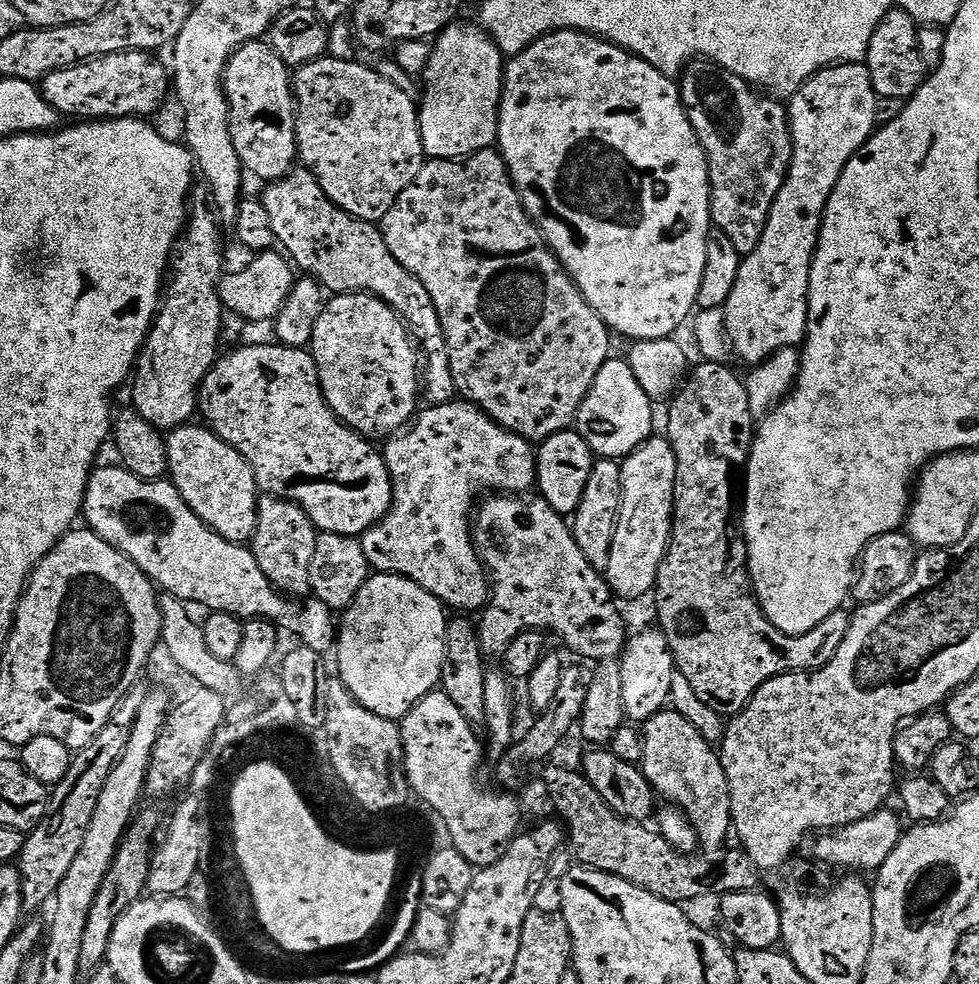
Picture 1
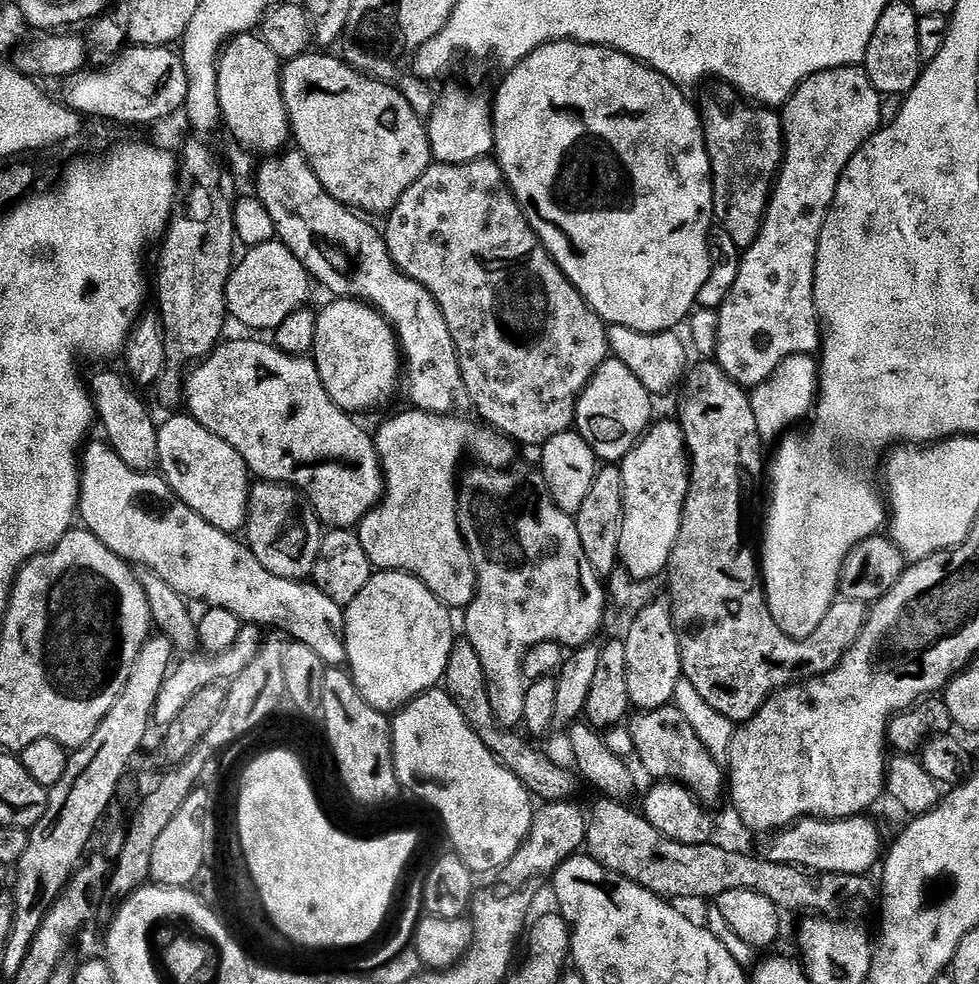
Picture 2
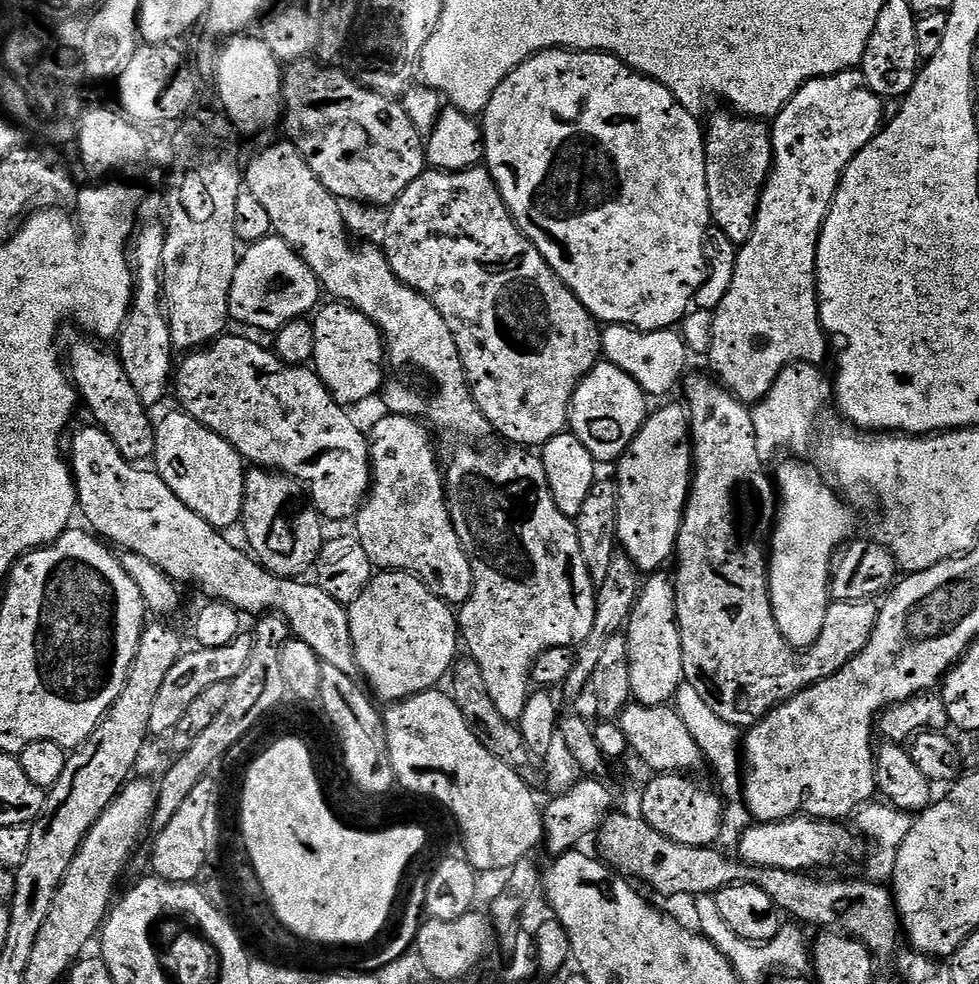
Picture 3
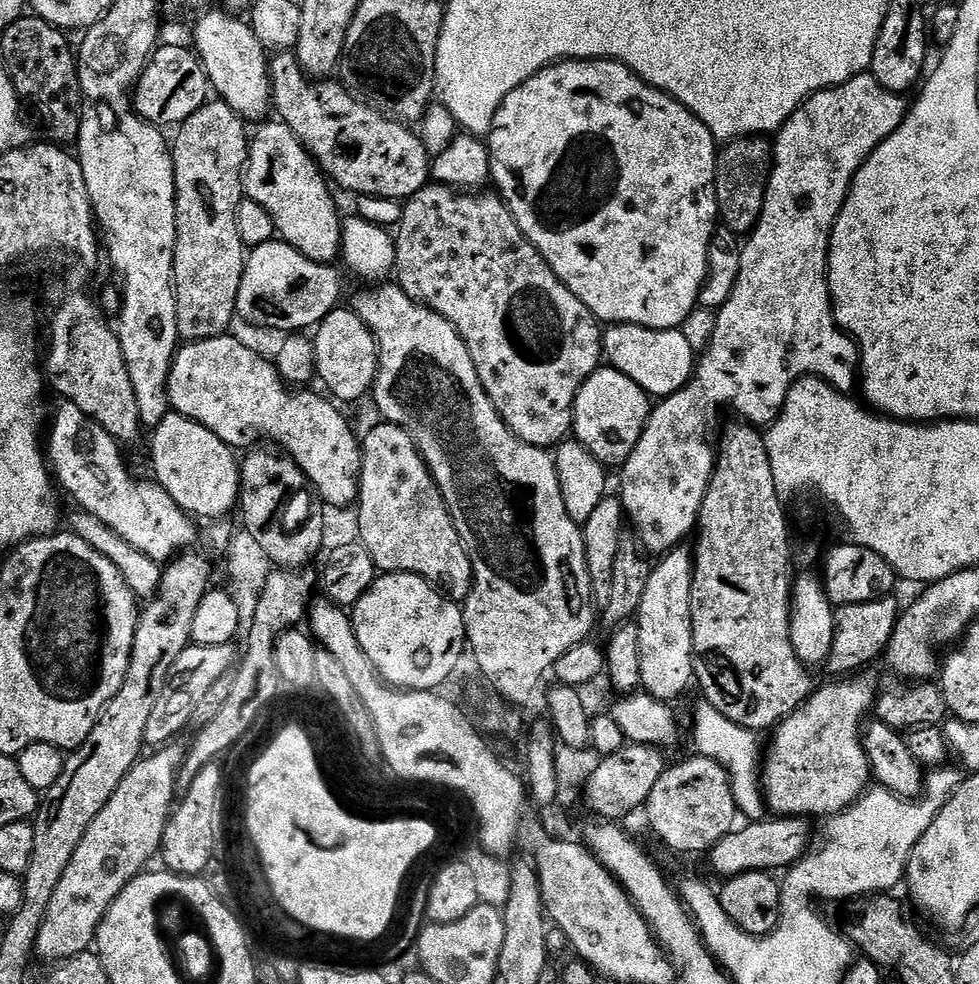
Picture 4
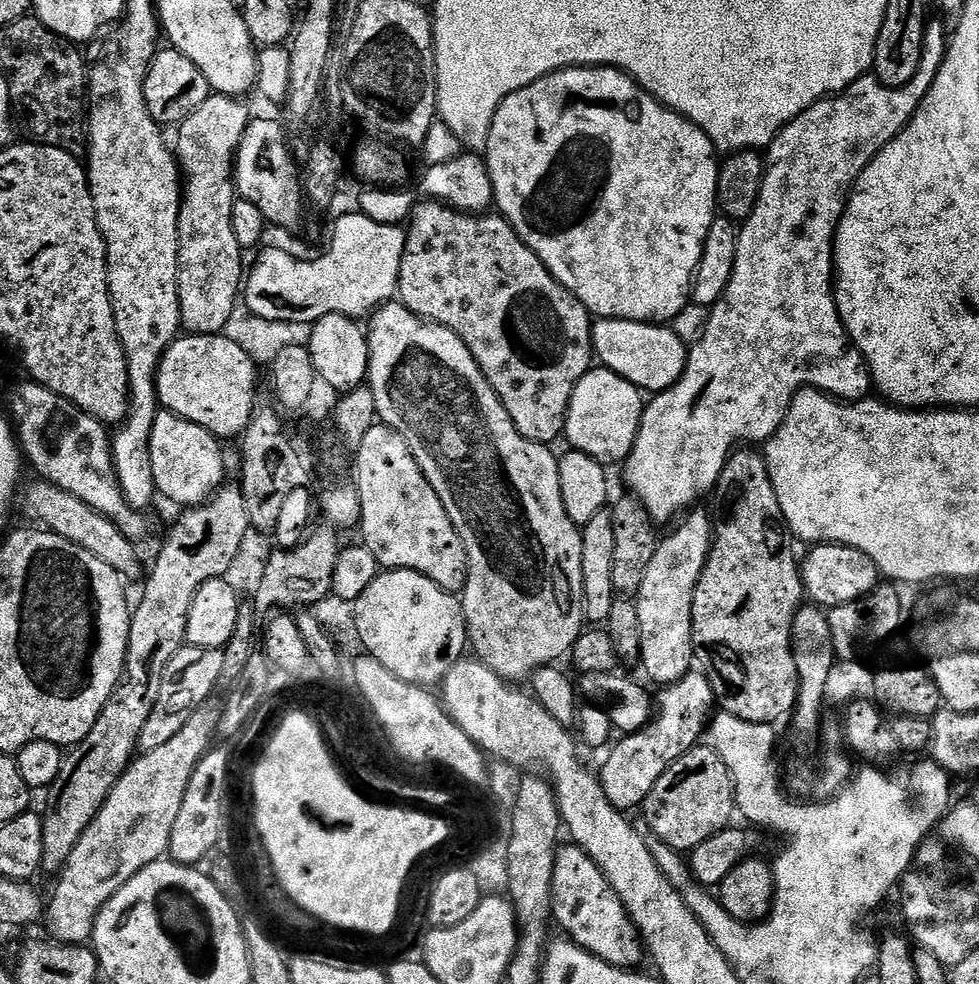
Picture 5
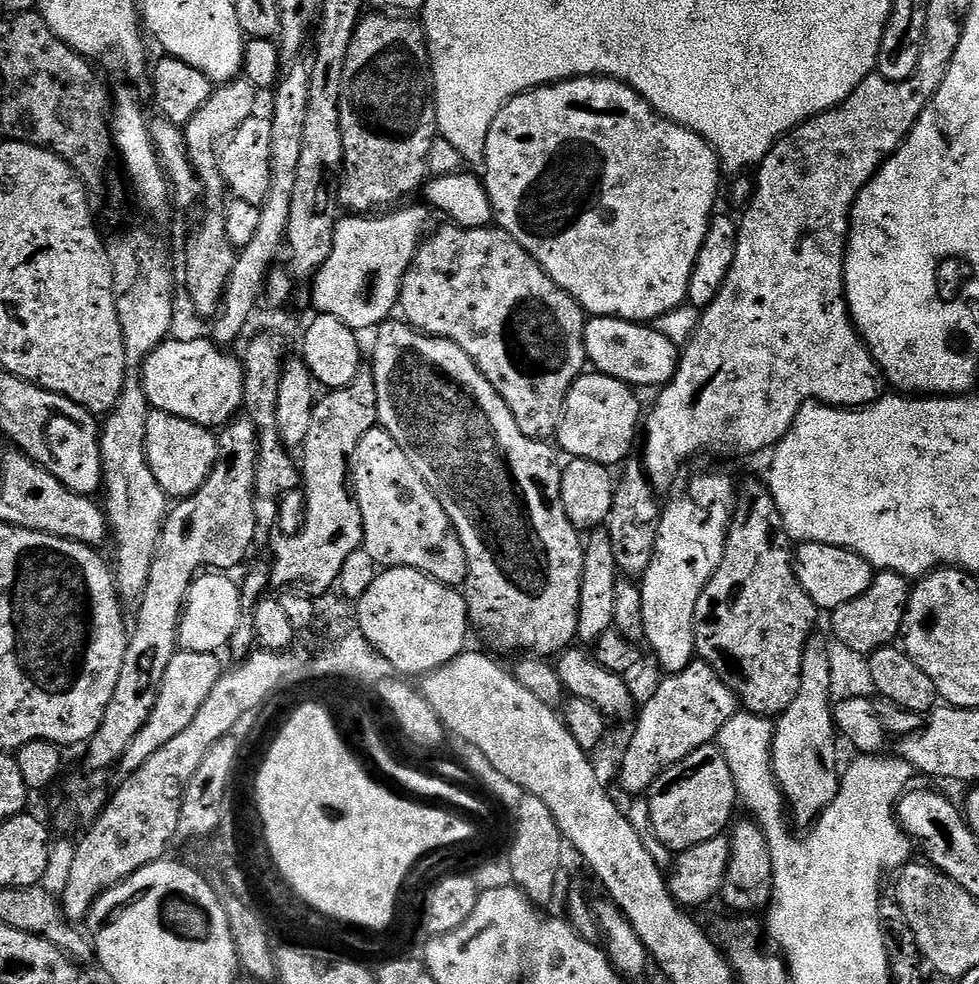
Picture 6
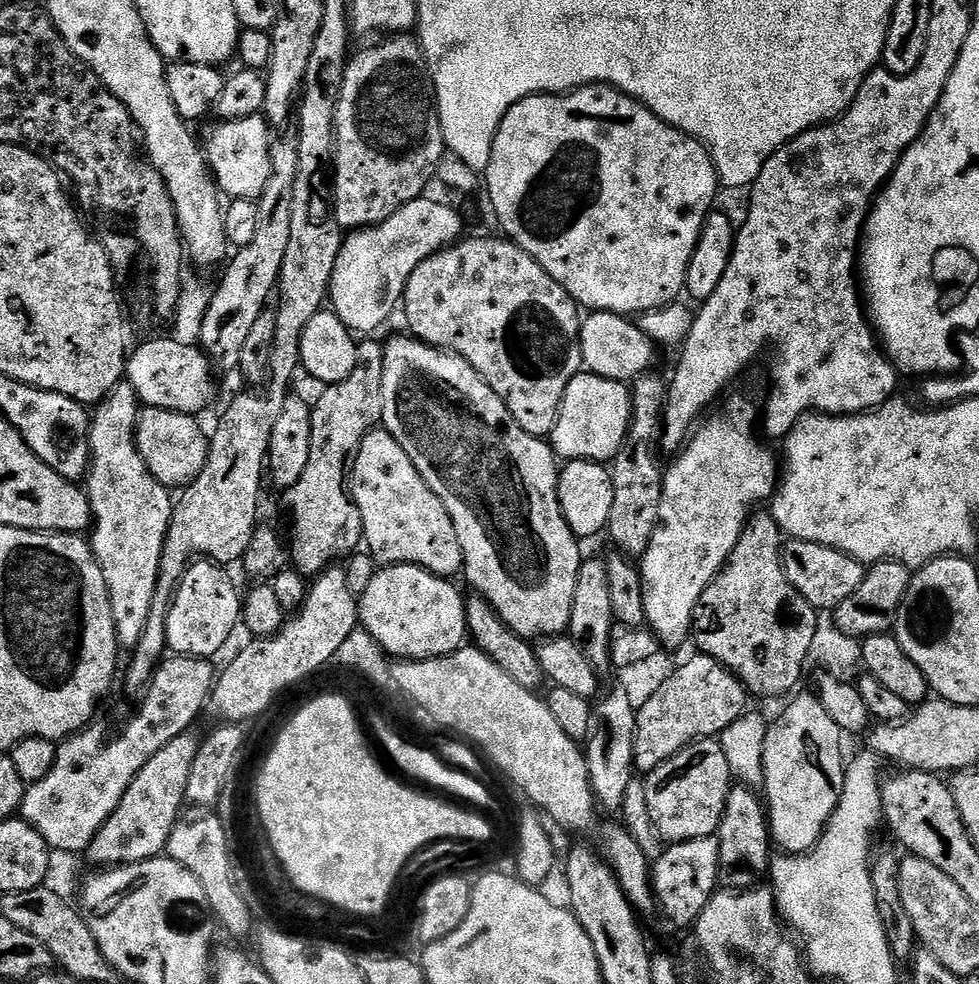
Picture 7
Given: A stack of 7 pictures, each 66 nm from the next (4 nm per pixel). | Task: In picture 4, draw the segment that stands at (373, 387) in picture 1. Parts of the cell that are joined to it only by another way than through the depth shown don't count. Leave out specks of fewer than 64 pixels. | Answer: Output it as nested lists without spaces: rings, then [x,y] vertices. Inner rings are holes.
[[[337,306],[315,329],[314,343],[319,383],[324,383],[337,401],[360,400],[371,393],[380,354],[376,351],[376,337],[365,326],[364,320],[357,312]]]

